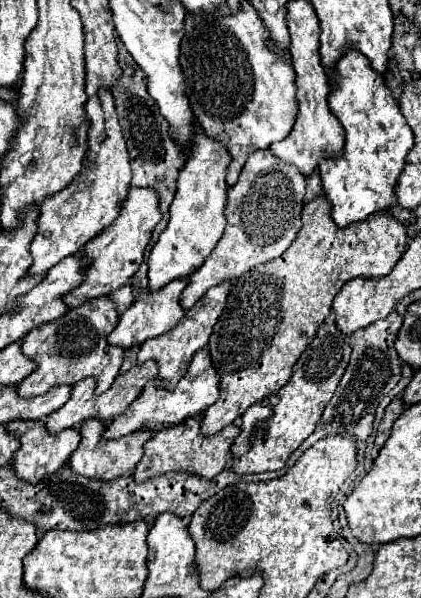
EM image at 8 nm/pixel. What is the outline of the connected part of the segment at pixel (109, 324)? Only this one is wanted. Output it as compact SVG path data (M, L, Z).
M108 297L86 301L78 309L70 309L58 321L38 327L22 337L22 353L36 363L36 369L18 385L18 395L24 399L44 395L58 385L74 385L80 379L96 377L96 391L104 393L118 377L124 351L108 345L108 335L118 323L118 313Z

